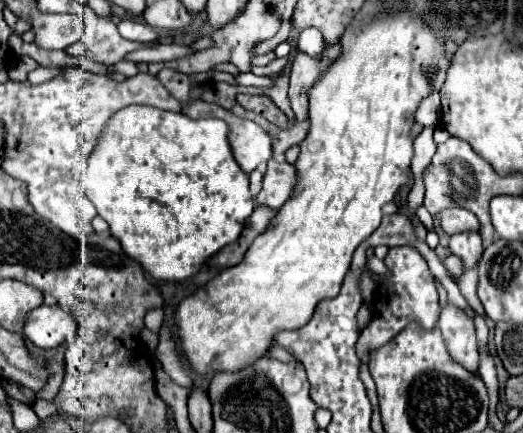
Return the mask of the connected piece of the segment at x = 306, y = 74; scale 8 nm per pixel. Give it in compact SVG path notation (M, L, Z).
M325 44L319 58L313 58L305 52L297 52L291 62L291 86L289 100L297 120L307 118L307 92L321 78L321 72L341 54L341 44Z

